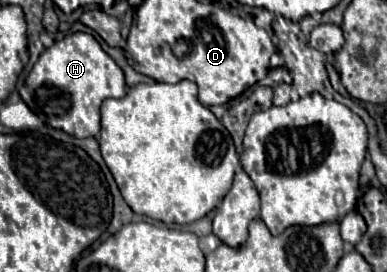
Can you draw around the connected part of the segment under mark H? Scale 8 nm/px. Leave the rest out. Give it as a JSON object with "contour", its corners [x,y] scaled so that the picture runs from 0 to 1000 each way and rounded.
{"contour":[[[181,121],[124,173],[83,246],[67,313],[52,327],[62,379],[129,467],[191,504],[253,504],[258,386],[274,357],[320,357],[326,305],[315,254],[258,173],[233,121]]]}

